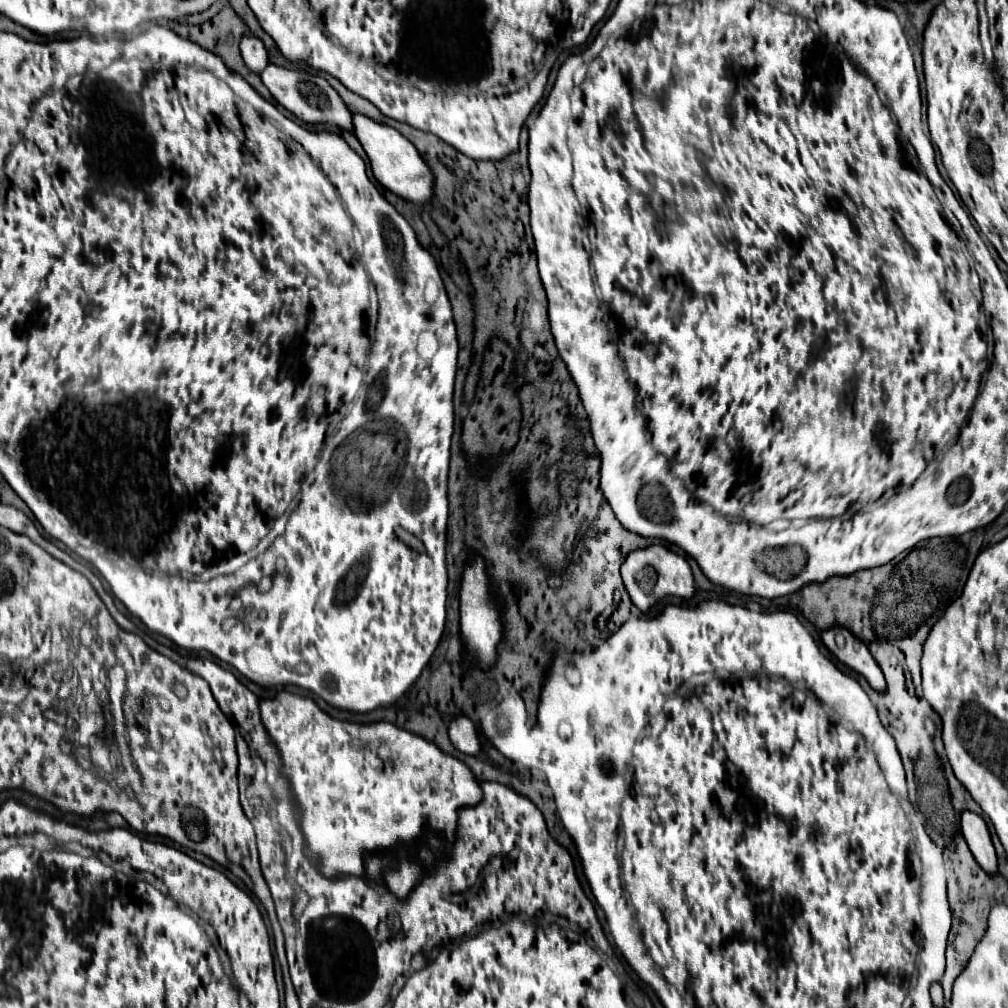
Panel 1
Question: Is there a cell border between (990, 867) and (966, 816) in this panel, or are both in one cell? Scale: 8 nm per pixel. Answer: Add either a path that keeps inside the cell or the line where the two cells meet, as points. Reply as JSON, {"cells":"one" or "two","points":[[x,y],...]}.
{"cells":"one","points":[[979,842]]}

